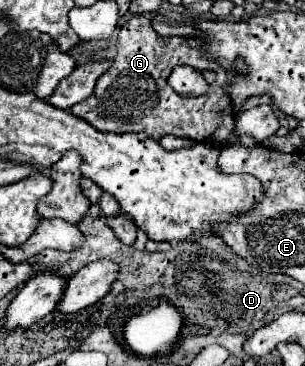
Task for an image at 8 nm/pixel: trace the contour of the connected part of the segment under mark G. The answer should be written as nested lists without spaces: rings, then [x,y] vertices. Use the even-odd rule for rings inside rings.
[[[131,16],[119,32],[117,56],[113,66],[97,80],[95,92],[83,102],[75,104],[71,112],[85,118],[101,132],[145,132],[149,138],[159,140],[165,134],[189,138],[195,142],[221,142],[207,146],[255,146],[257,142],[243,134],[235,134],[235,114],[231,110],[231,98],[227,98],[227,80],[231,74],[219,68],[211,58],[203,58],[203,46],[199,38],[173,36],[169,42],[151,28],[151,18]],[[187,64],[199,70],[213,70],[217,74],[215,84],[201,98],[183,98],[167,84],[167,76],[173,66]]]

